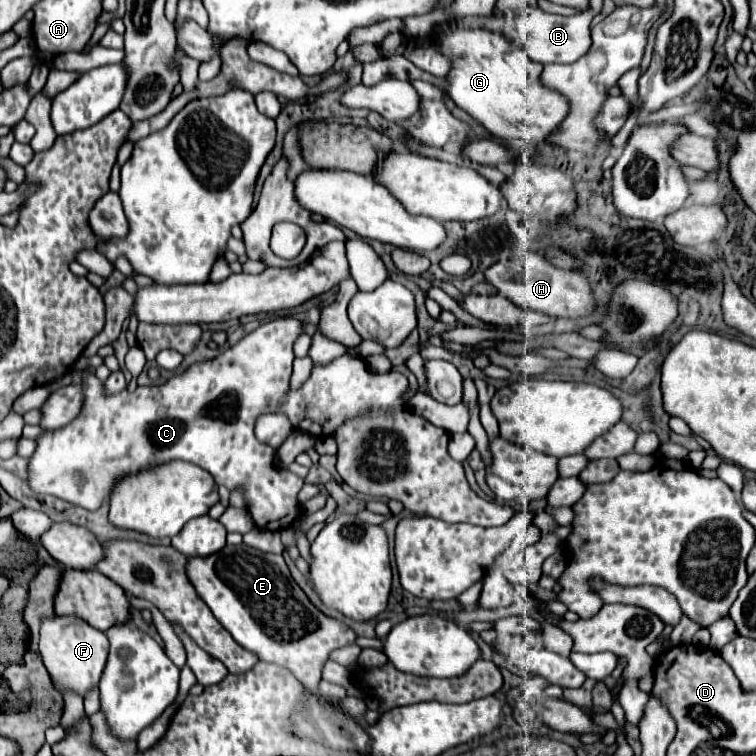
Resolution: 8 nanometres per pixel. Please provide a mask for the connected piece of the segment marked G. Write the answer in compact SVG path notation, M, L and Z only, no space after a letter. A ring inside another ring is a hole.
M454 30L440 36L438 46L454 62L446 80L448 96L458 108L466 110L496 138L518 138L536 150L550 146L560 152L560 148L552 146L548 138L570 112L570 102L566 102L566 96L558 94L558 90L550 90L542 84L542 64L532 62L522 46L486 30Z

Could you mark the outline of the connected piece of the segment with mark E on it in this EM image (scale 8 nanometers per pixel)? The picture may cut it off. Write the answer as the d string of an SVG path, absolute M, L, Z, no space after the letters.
M226 544L222 550L206 558L188 558L186 572L196 594L238 644L258 654L262 662L276 662L290 668L310 690L320 682L330 652L352 644L356 638L348 626L324 616L310 604L290 576L282 556L266 554L246 544Z

